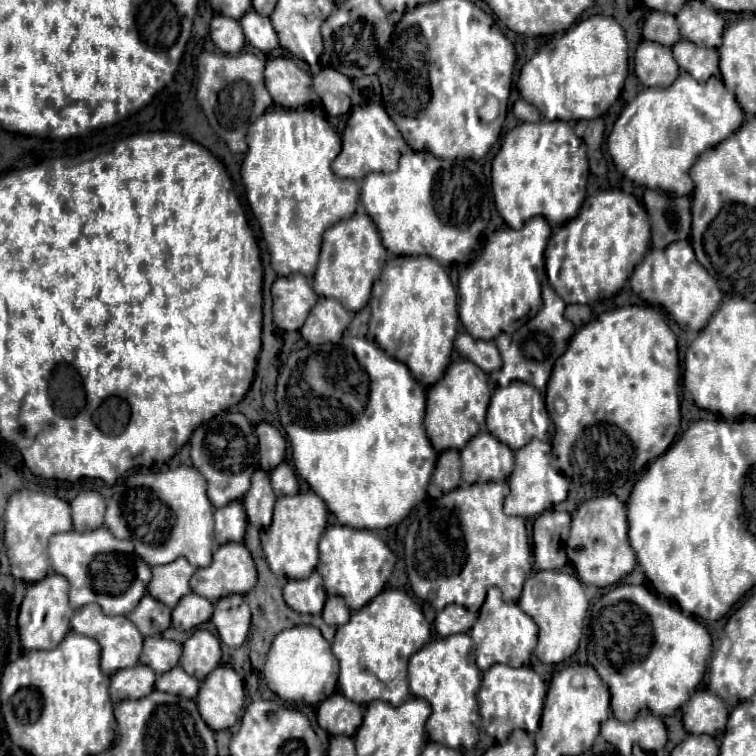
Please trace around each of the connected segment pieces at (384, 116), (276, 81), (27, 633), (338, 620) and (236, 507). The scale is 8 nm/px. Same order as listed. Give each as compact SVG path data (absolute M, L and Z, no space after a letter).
M382 104L354 106L342 132L342 152L332 162L332 170L336 176L352 180L362 180L370 172L392 172L398 166L402 142L402 134Z
M272 57L267 60L266 88L272 100L284 108L308 106L314 98L312 76L296 66L288 57Z
M48 574L44 580L32 584L24 596L18 614L20 640L24 650L52 650L70 632L70 618L74 610L68 604L68 580L60 574Z
M330 596L326 600L326 606L322 610L322 618L326 624L332 624L332 626L340 626L344 622L348 622L350 618L350 610L346 606L346 602L340 598L340 596Z
M230 502L214 512L214 536L220 544L224 542L240 542L246 534L246 514L242 502Z

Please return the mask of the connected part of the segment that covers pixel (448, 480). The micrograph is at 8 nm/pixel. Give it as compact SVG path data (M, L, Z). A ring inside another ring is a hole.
M446 450L438 458L436 470L428 486L428 495L440 498L458 486L460 486L460 454L458 450Z

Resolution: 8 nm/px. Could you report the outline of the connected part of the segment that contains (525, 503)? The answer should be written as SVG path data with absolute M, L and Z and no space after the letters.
M534 438L524 448L516 450L514 458L516 458L516 464L514 464L514 470L512 470L510 478L508 478L510 494L506 496L506 502L504 502L504 512L506 514L524 516L524 518L540 516L544 510L550 510L552 506L566 500L570 484L552 466L552 446L548 442L540 442L540 440Z

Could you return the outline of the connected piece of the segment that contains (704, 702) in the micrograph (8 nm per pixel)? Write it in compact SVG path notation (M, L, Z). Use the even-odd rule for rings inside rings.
M698 690L692 694L686 712L684 712L684 728L690 734L710 734L716 736L726 726L728 708L724 700L710 690Z

